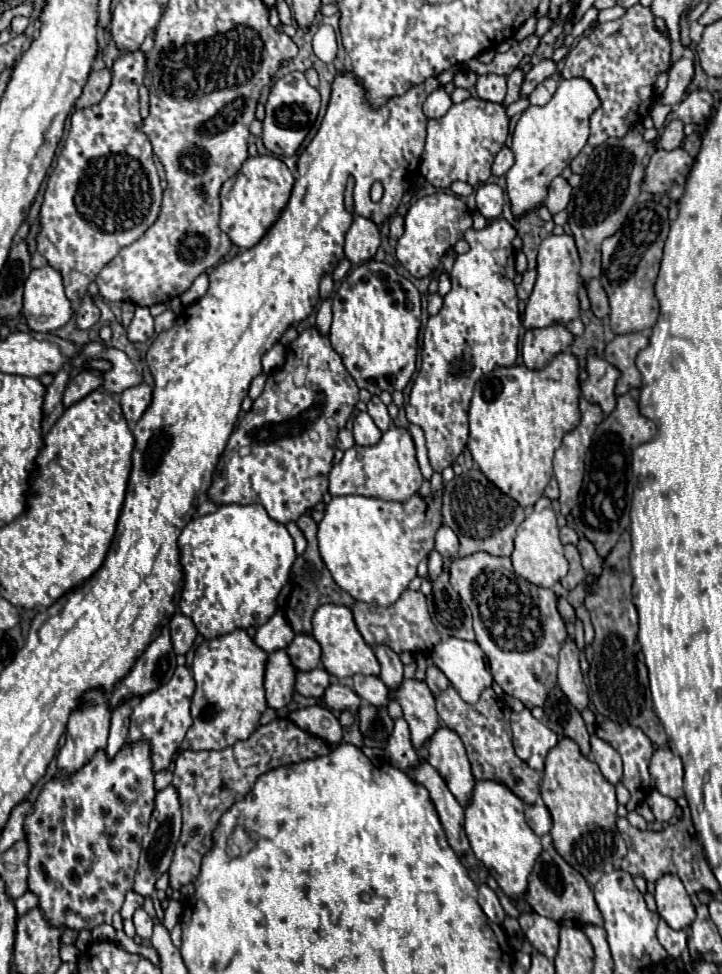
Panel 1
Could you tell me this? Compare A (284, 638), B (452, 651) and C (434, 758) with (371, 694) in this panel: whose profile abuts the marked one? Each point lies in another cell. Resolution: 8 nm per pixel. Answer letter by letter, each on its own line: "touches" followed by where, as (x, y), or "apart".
A: apart
B: apart
C: apart

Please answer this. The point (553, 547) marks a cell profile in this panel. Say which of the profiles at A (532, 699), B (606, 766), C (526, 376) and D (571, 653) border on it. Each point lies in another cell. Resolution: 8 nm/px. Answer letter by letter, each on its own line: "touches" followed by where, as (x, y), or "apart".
A: touches (525, 578)
B: apart
C: touches (535, 502)
D: apart

